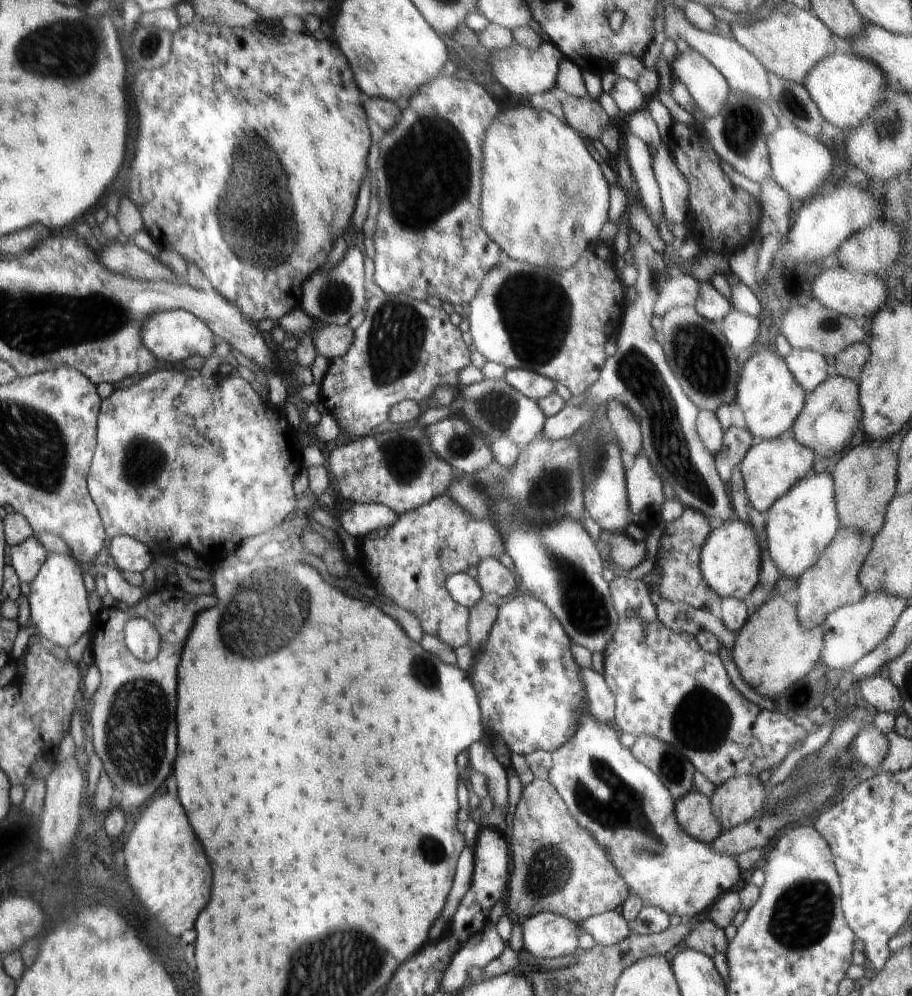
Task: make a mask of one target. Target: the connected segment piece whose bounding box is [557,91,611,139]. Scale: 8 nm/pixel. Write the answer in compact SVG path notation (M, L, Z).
M560 91L557 96L562 105L565 120L578 134L583 137L599 138L601 128L611 122L607 112L600 106L597 99L574 98Z

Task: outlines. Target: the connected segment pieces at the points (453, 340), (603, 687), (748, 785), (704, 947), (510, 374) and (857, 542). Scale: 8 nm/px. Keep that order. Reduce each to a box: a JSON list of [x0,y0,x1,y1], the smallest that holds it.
[[321,278,471,442],[579,667,615,721],[711,775,768,830],[681,920,728,957],[503,369,556,401],[796,530,872,629]]

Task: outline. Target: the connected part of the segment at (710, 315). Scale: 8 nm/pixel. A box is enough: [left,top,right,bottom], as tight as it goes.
[694,281,732,324]

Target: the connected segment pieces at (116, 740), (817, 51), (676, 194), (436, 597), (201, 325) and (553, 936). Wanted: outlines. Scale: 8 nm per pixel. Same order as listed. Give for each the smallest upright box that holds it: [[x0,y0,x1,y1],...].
[[88,586,216,812],[730,3,834,84],[653,142,689,224],[358,495,504,648],[141,309,215,362],[520,911,584,958]]

